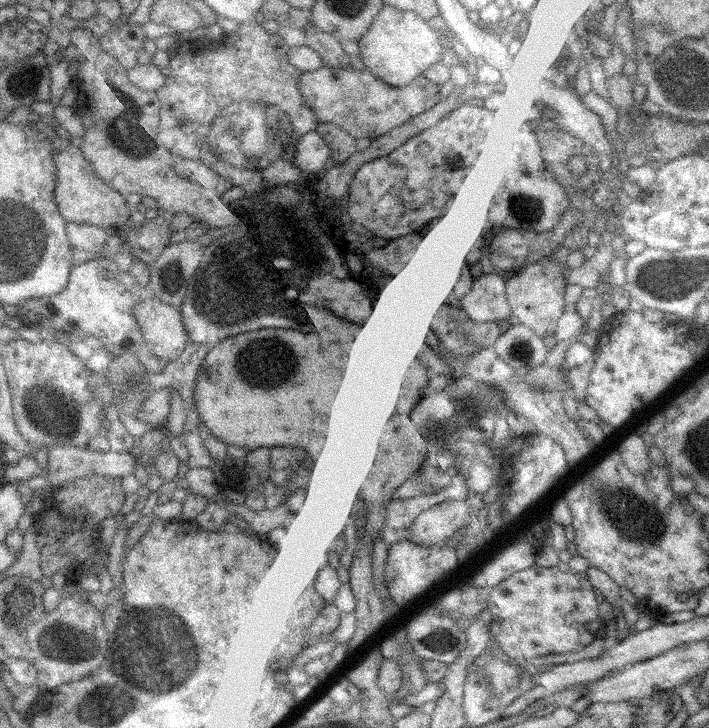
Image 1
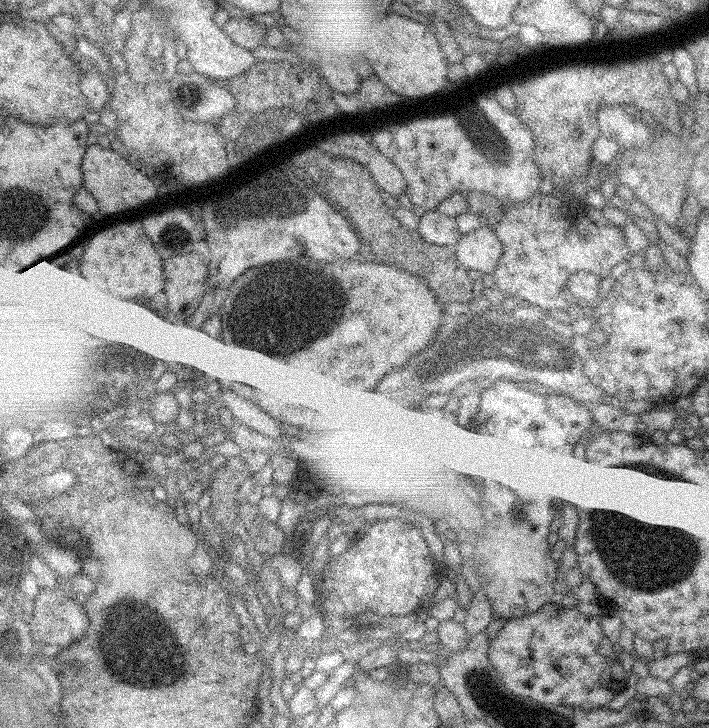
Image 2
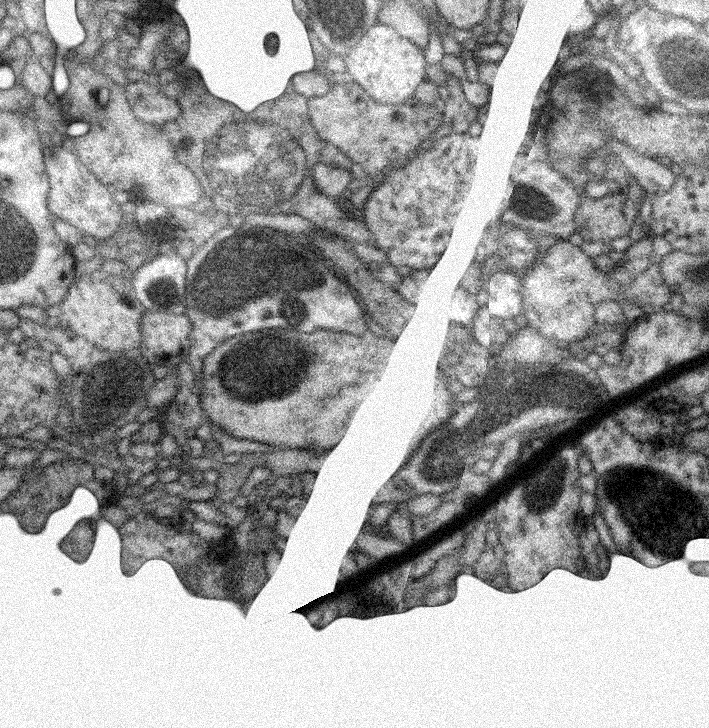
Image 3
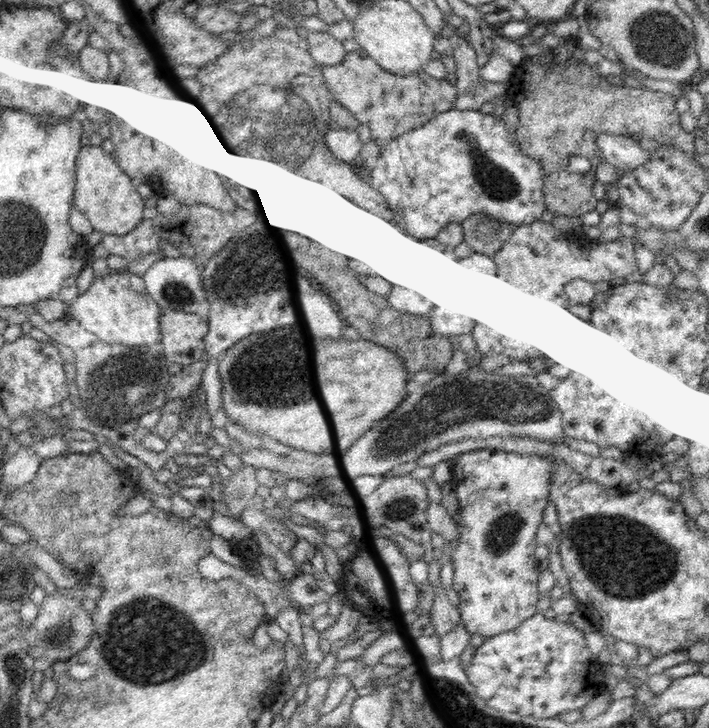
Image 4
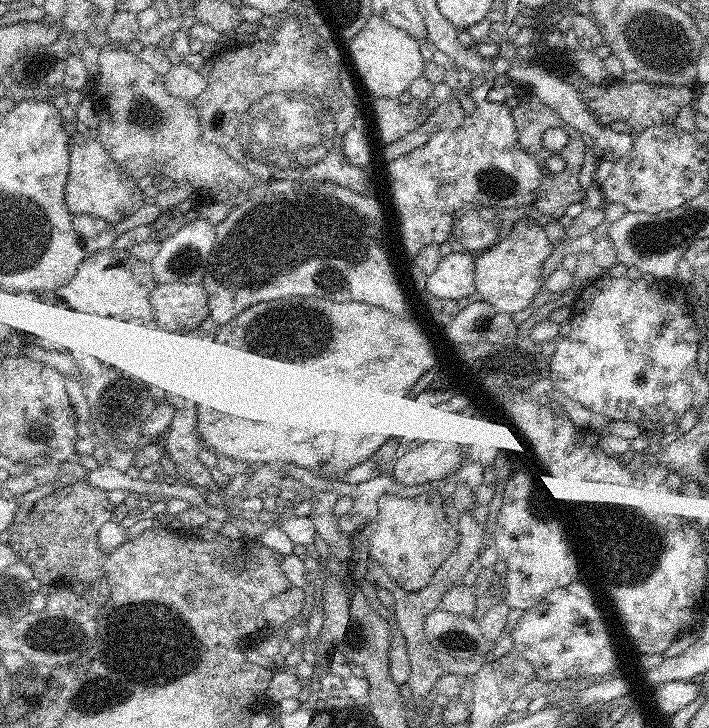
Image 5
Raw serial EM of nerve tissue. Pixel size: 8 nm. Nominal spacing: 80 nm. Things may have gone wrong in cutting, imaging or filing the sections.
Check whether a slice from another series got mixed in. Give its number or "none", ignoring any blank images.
none

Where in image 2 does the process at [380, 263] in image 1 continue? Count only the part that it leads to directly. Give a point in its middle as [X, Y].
[435, 228]

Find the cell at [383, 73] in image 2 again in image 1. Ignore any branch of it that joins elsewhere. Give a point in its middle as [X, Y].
[400, 45]

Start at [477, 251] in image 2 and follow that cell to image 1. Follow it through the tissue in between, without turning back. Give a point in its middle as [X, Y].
[488, 301]

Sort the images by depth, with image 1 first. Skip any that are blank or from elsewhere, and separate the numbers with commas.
1, 5, 3, 4, 2

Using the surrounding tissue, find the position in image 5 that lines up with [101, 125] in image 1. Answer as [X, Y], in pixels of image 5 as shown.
[113, 112]

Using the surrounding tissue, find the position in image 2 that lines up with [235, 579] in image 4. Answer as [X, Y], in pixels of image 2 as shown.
[219, 585]

